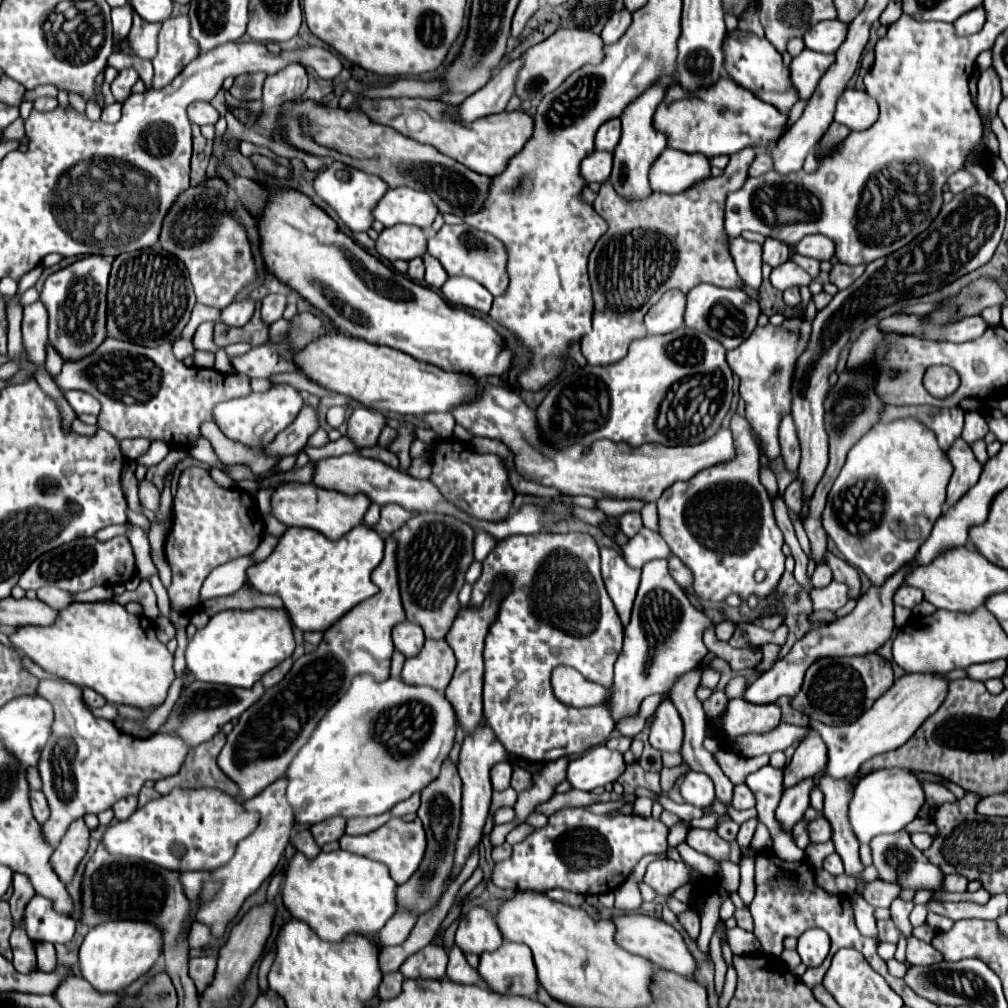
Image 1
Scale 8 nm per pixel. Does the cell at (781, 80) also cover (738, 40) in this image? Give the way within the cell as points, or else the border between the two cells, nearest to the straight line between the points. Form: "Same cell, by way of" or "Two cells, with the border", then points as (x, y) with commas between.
Same cell, by way of (753, 63)

